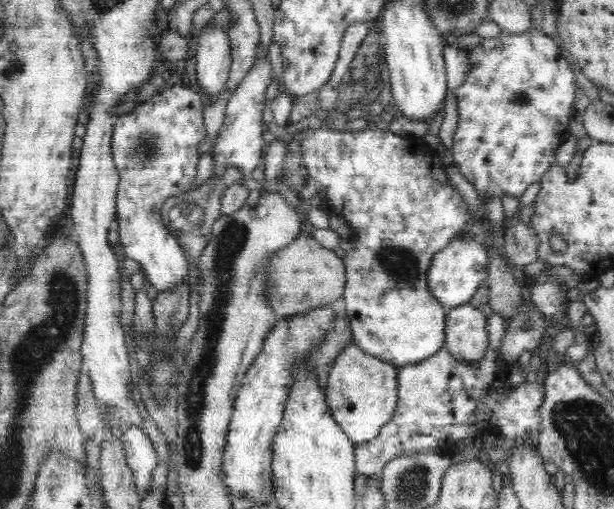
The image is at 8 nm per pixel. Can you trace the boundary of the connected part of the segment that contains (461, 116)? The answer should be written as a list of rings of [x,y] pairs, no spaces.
[[[533,27],[531,30],[524,31],[523,33],[509,33],[501,32],[498,37],[495,38],[483,38],[483,40],[473,49],[468,50],[469,63],[471,63],[471,69],[467,79],[463,82],[463,85],[456,87],[453,90],[453,95],[457,99],[457,113],[458,123],[455,129],[452,154],[456,166],[460,169],[460,173],[465,176],[465,179],[469,181],[476,189],[478,197],[484,201],[483,197],[488,195],[490,197],[501,198],[504,194],[512,195],[519,198],[523,195],[524,191],[527,191],[527,187],[531,183],[541,181],[545,177],[545,173],[551,169],[551,165],[556,161],[556,151],[559,146],[568,138],[569,125],[571,125],[571,115],[574,114],[573,103],[575,103],[575,93],[577,93],[577,82],[575,82],[575,75],[569,63],[563,58],[561,49],[557,46],[557,43],[544,34],[540,29]]]

